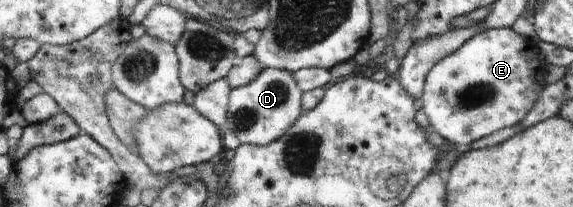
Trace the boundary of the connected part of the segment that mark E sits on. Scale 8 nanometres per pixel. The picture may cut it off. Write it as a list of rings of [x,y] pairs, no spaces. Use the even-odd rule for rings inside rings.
[[[499,28],[475,34],[453,54],[437,62],[427,74],[423,94],[418,102],[429,124],[439,132],[441,138],[457,146],[467,146],[484,136],[521,122],[535,106],[543,86],[545,62],[537,56],[537,40],[523,38],[512,28]]]

